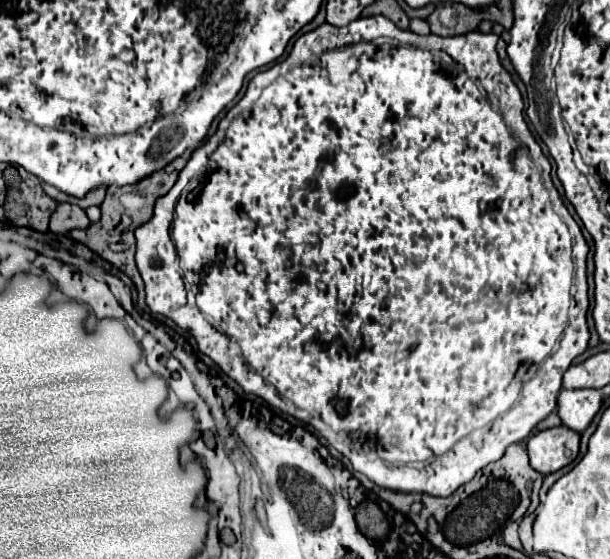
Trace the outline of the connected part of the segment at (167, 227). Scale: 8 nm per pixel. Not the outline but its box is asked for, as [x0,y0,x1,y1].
[135,16,589,496]

